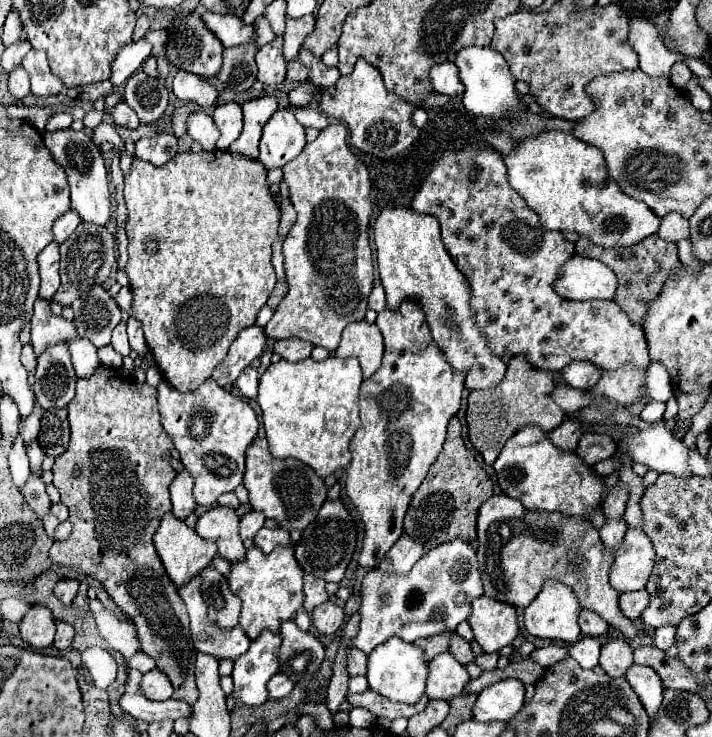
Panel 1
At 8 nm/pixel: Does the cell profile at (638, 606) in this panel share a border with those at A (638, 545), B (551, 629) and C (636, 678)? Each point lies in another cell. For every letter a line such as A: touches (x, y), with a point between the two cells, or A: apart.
A: touches (633, 590)
B: apart
C: apart

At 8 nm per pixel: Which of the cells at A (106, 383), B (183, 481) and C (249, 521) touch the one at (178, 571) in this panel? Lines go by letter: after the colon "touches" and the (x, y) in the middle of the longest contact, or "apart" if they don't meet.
A: touches (160, 558)
B: touches (176, 516)
C: apart

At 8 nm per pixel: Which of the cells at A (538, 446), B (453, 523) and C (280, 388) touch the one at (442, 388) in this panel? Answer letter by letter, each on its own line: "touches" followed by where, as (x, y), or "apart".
A: apart
B: touches (427, 471)
C: touches (358, 424)

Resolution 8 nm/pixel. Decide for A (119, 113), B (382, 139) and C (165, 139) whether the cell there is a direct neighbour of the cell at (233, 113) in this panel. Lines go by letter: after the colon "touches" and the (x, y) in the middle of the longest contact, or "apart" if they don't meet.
A: apart
B: apart
C: apart

